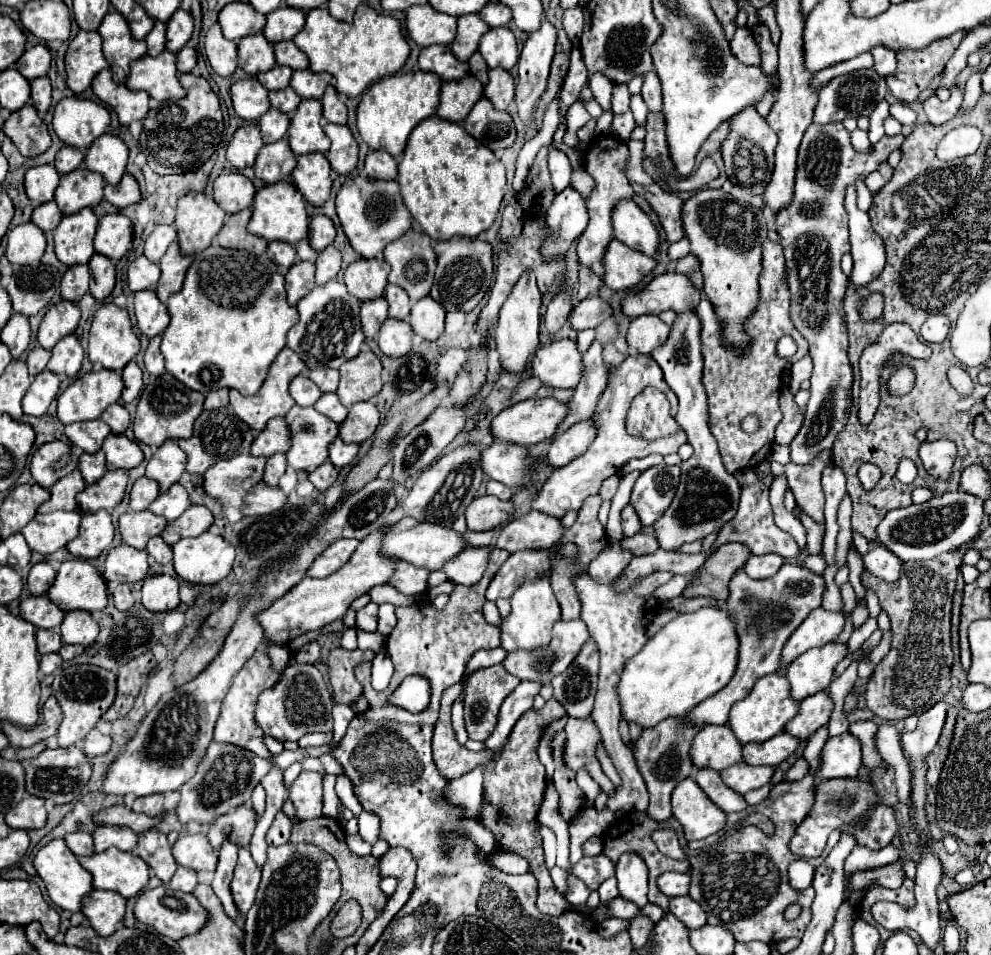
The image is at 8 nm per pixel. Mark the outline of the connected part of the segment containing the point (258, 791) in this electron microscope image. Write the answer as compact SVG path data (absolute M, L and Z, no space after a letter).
M261 784L253 790L253 798L251 798L251 802L253 802L253 810L255 810L257 818L261 818L261 814L265 812L265 790L263 790Z

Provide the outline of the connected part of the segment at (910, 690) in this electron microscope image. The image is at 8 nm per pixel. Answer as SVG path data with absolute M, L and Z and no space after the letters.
M961 550L945 552L931 560L903 562L897 582L883 582L869 570L863 570L861 584L879 596L881 608L887 612L893 628L889 654L877 664L867 682L867 706L883 720L903 720L911 714L919 716L941 702L951 688L951 608L955 580L963 560Z

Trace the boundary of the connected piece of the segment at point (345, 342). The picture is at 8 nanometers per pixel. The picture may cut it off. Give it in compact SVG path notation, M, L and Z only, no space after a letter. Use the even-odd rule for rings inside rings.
M331 280L325 286L315 286L299 302L299 322L287 332L287 346L307 364L307 368L339 368L345 360L359 354L363 332L359 324L361 302L351 296L343 282Z

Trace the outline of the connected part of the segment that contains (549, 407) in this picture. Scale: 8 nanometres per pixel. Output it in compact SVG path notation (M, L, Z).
M555 398L523 400L523 402L517 402L517 404L505 408L501 414L497 414L491 420L491 424L489 424L491 436L495 440L501 440L501 442L531 446L535 442L541 442L543 438L551 438L555 434L555 426L559 426L565 412L567 412L567 404L563 404L563 402L555 400Z

